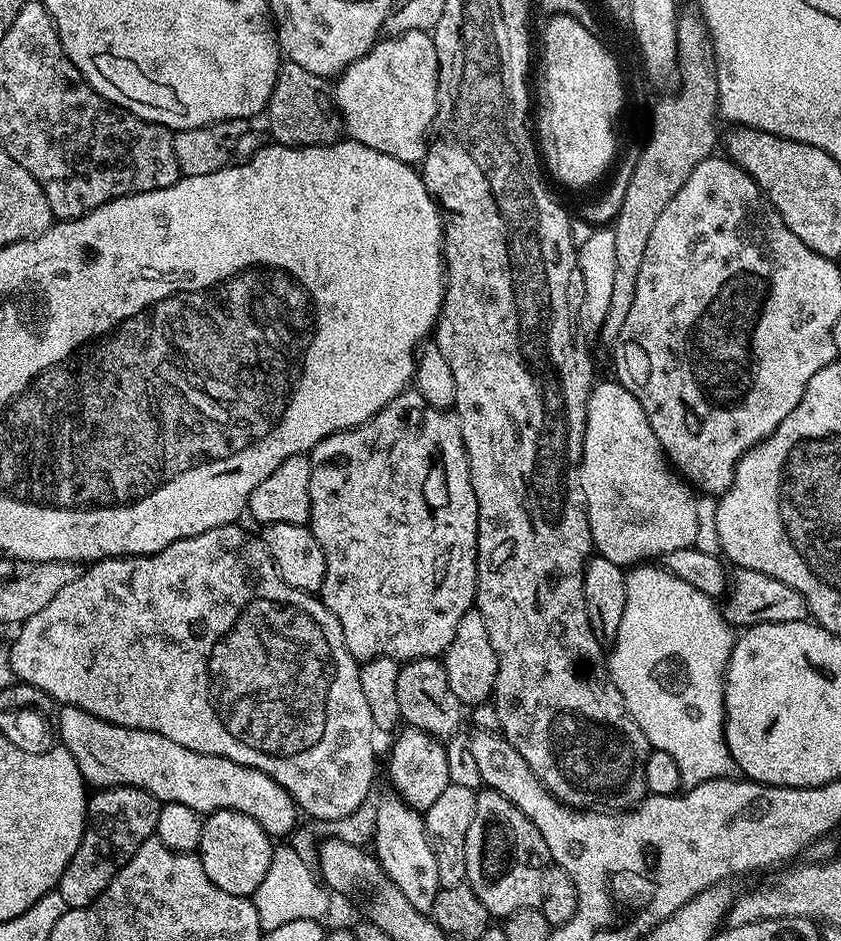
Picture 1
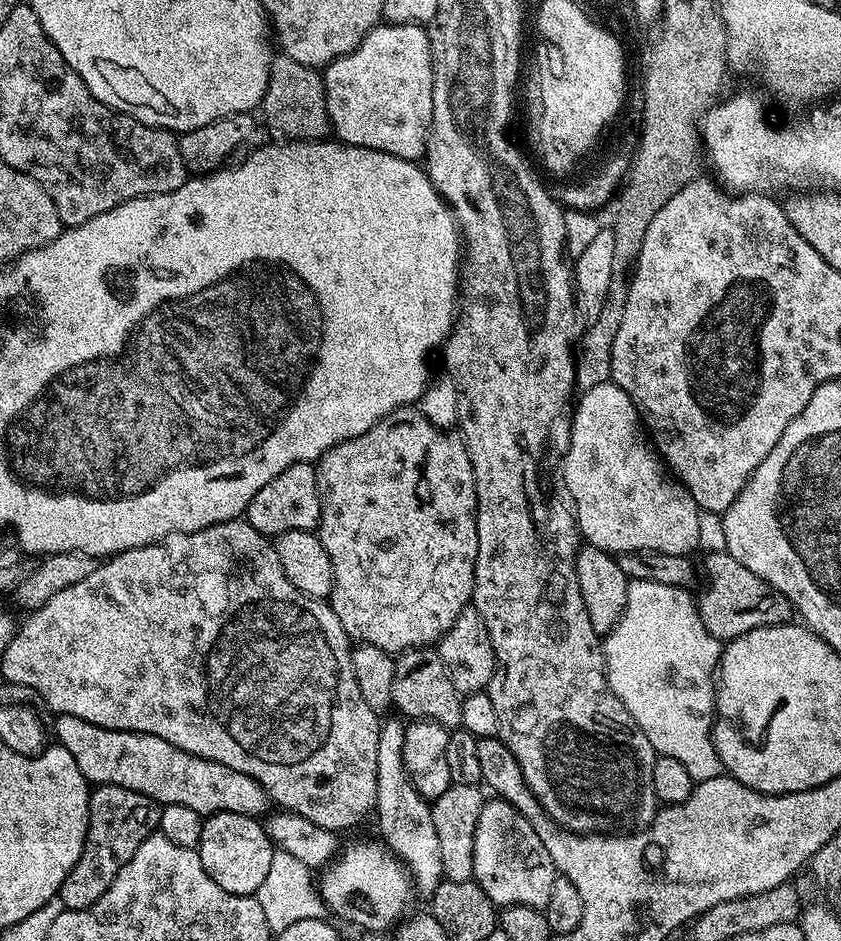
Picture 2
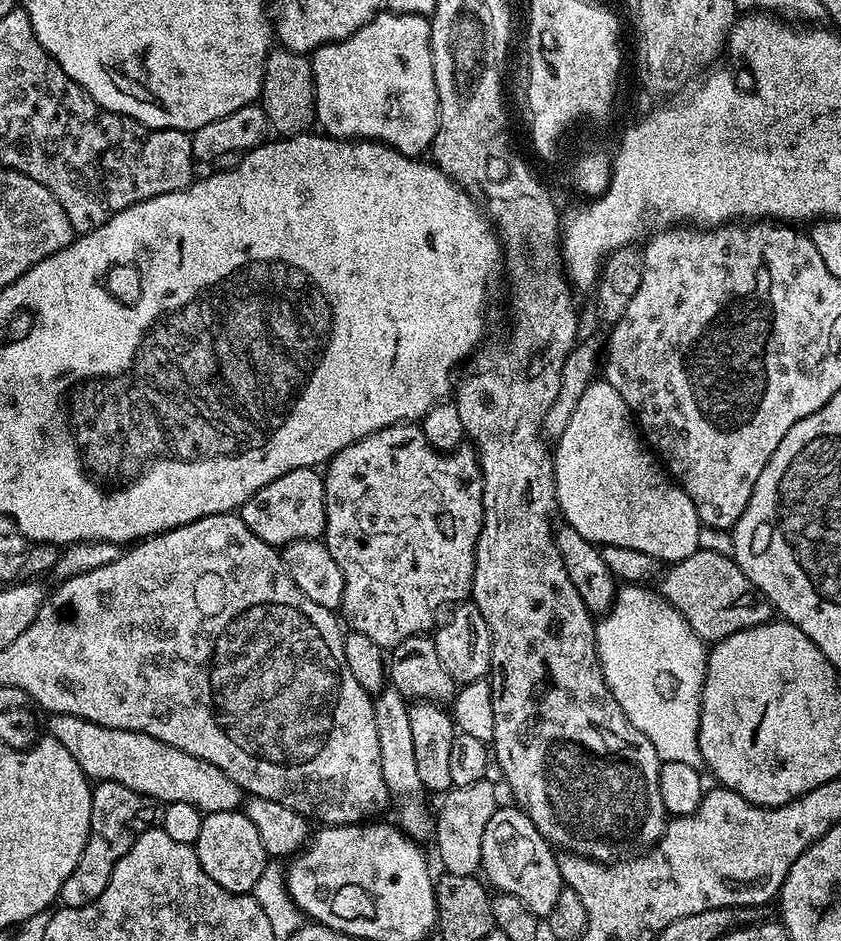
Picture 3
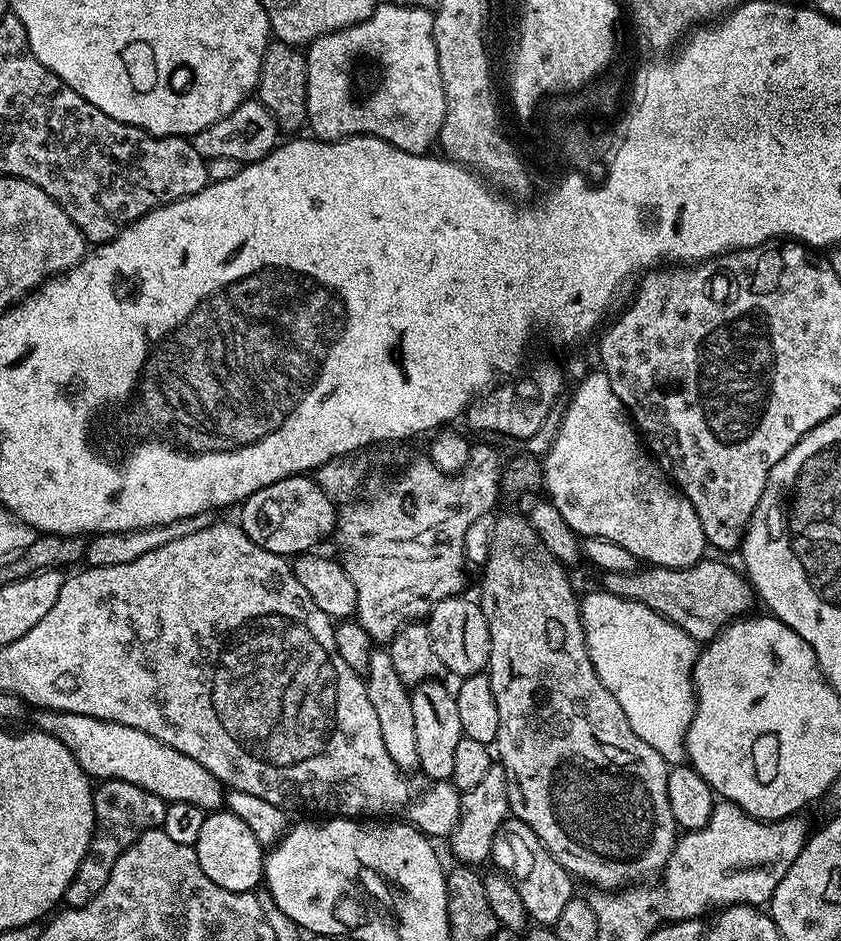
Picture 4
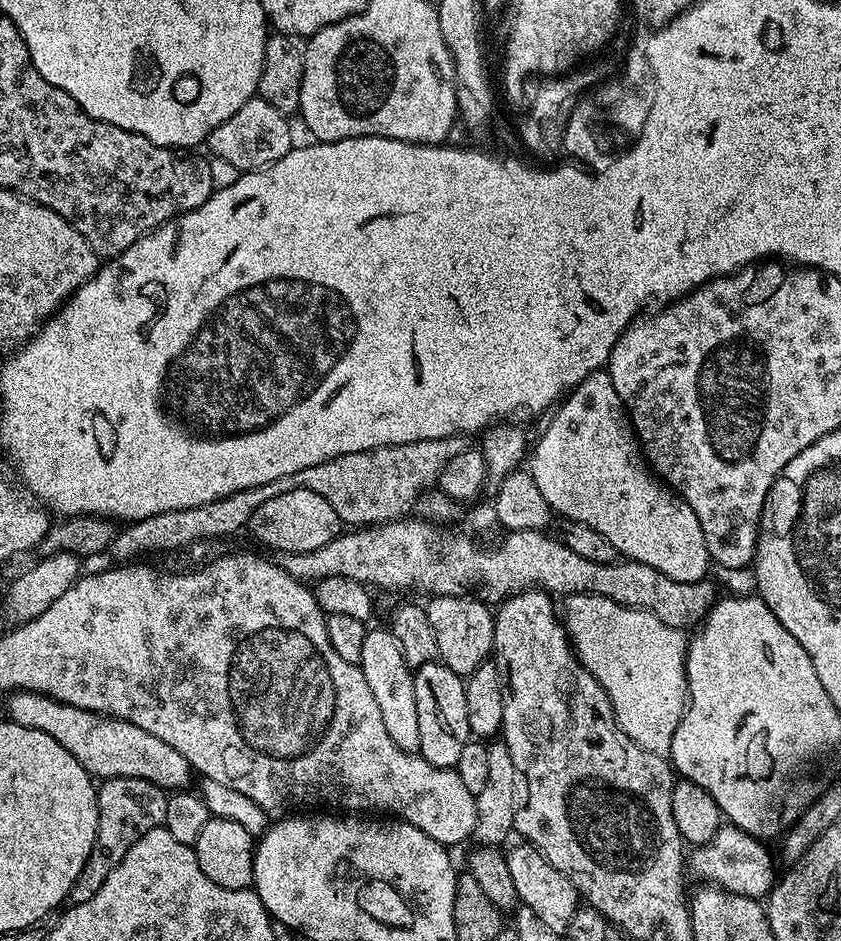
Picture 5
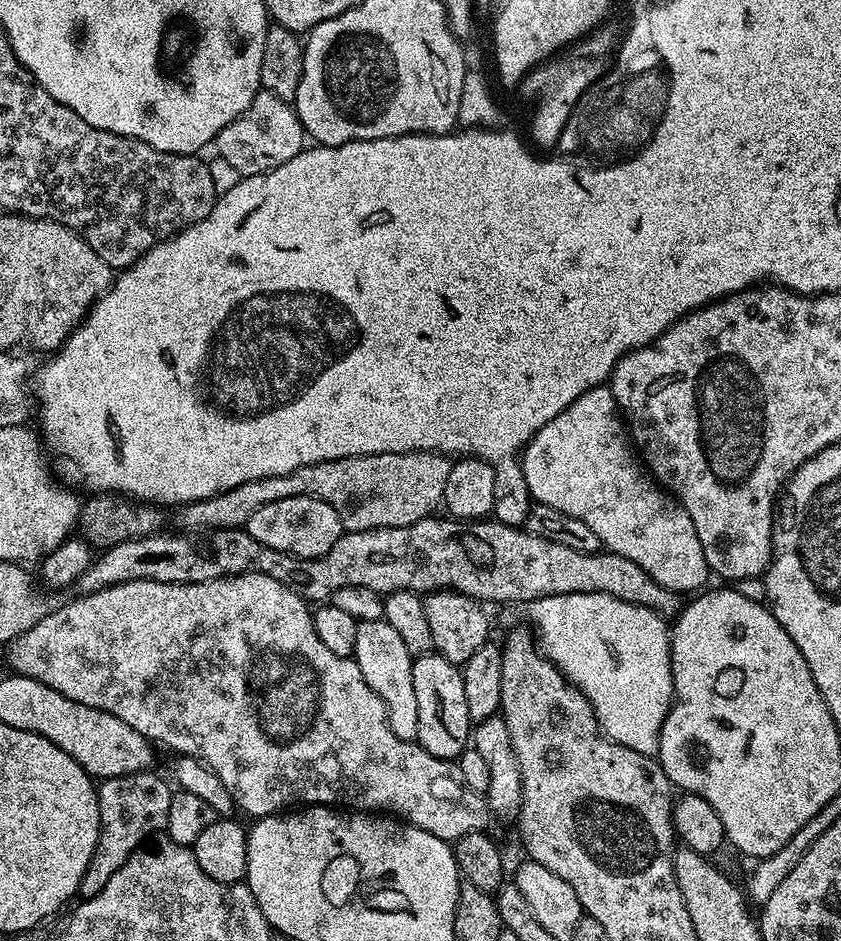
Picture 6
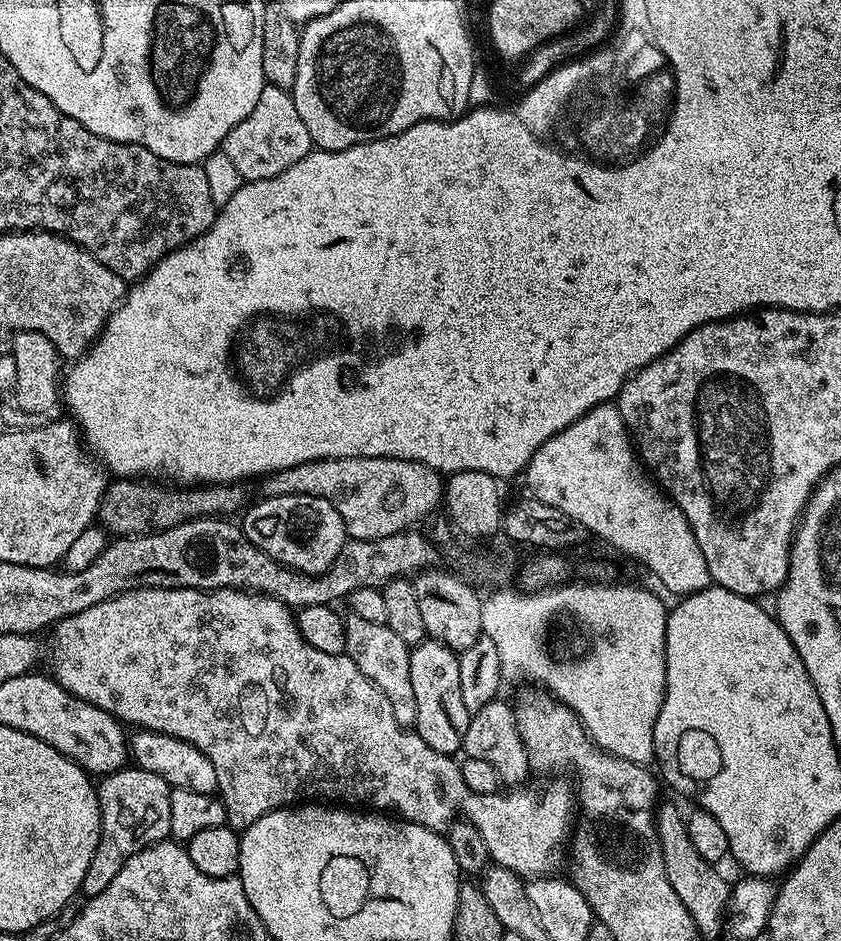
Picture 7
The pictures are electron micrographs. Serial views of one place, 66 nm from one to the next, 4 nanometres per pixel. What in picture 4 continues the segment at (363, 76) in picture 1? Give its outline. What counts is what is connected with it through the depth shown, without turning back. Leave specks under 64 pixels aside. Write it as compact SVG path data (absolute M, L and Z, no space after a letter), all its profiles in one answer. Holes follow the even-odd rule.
M398 2L392 4L377 3L376 9L362 22L350 25L337 32L319 36L306 48L308 61L308 81L306 82L306 106L308 107L307 127L312 128L311 135L322 140L343 140L349 136L376 136L379 140L398 146L398 150L427 153L431 144L440 139L442 122L446 118L446 90L442 86L442 74L438 70L438 50L434 46L433 13L427 8L411 8Z

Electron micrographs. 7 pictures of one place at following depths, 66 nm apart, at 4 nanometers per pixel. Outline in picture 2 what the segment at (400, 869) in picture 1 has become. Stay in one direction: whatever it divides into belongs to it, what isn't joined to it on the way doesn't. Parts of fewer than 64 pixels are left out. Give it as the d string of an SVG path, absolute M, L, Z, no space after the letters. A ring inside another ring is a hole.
M384 720L378 730L378 786L374 817L380 827L382 843L408 869L415 891L430 898L444 879L442 849L438 846L438 830L434 830L432 805L418 794L412 785L402 756L405 725L396 720Z

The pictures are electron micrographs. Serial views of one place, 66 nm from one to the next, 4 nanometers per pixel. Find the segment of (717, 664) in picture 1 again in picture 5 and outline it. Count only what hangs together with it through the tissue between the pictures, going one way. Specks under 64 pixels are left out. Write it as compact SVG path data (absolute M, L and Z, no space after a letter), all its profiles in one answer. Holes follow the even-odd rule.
M577 594L567 597L563 603L562 623L568 632L576 659L608 695L608 705L612 708L611 717L616 727L643 748L656 750L667 745L686 707L685 637L680 637L683 635L677 629L658 622L654 614L643 612L641 608L627 608L615 604L610 602L610 598Z

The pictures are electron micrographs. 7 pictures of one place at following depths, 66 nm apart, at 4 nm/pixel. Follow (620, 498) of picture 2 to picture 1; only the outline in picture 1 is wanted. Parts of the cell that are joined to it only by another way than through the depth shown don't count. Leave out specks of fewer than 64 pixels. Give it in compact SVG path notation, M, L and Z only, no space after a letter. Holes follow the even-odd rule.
M609 378L609 380L602 381L601 384L599 381L590 394L588 409L586 410L586 430L584 431L578 471L580 471L580 492L584 495L584 509L582 509L582 512L590 526L592 547L599 555L606 557L610 562L621 566L636 566L641 562L651 561L648 560L651 556L663 558L666 554L670 554L670 550L690 548L697 543L696 535L700 532L700 512L696 509L697 493L670 467L668 457L664 454L664 447L658 442L654 430L650 430L646 410L638 402L638 398L634 398L634 394L630 394L630 390L626 390L624 385L615 379Z

